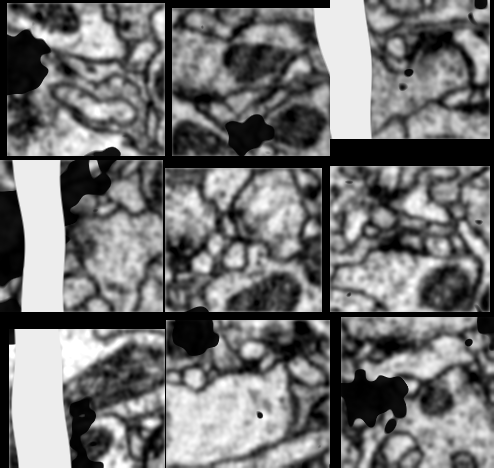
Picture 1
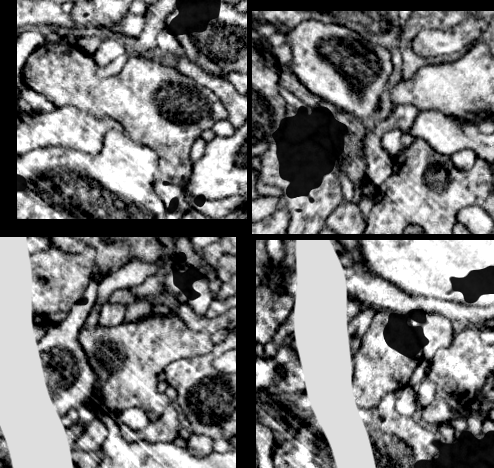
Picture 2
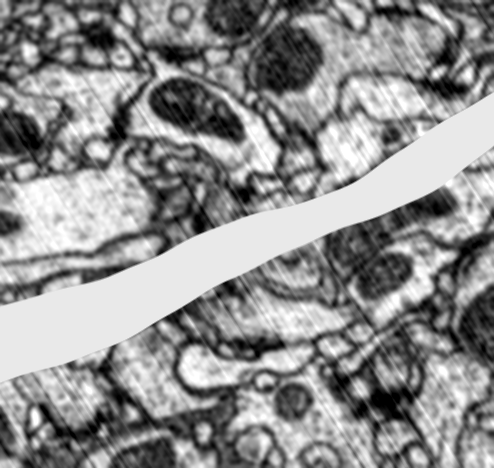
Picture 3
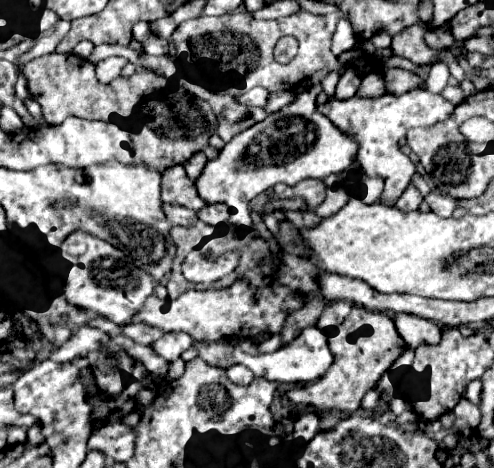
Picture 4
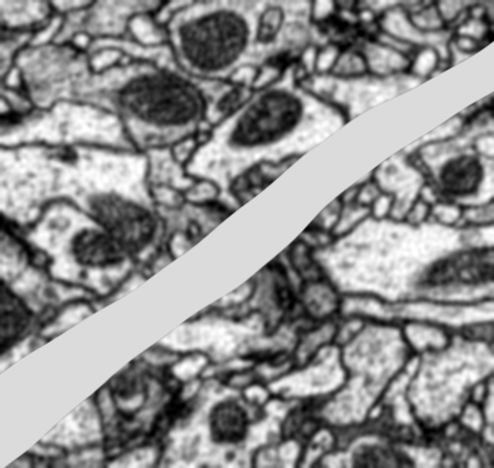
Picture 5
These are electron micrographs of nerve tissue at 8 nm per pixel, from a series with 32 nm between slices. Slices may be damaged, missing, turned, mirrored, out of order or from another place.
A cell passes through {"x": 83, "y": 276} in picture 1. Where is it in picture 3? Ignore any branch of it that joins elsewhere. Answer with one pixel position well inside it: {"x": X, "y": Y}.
{"x": 394, "y": 435}

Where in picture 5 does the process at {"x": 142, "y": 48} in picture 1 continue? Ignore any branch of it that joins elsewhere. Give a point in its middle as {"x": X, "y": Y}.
{"x": 171, "y": 198}

